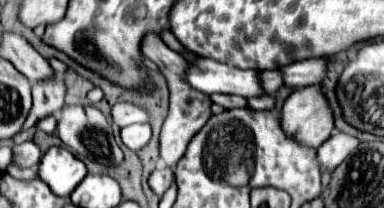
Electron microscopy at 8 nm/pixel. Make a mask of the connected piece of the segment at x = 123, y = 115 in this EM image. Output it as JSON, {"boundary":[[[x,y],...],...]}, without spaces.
{"boundary":[[[115,103],[111,107],[111,117],[113,123],[117,123],[119,127],[127,127],[133,123],[147,123],[147,113],[131,103]]]}

